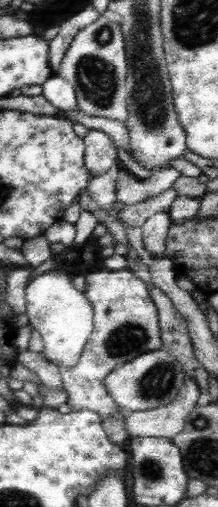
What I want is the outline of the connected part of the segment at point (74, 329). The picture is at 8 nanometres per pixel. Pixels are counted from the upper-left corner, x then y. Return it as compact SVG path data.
M53 270L39 275L27 284L26 314L34 330L41 335L42 351L49 362L59 367L75 368L93 330L93 306L79 290L73 290L69 274L55 274Z

